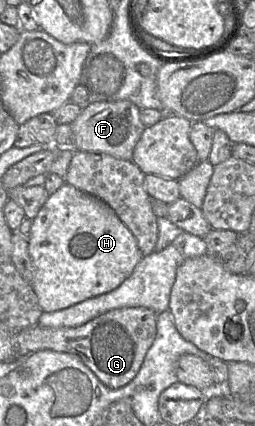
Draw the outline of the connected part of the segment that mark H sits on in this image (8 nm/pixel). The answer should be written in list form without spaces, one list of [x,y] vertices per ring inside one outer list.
[[[64,183],[49,195],[32,220],[28,250],[33,265],[32,289],[43,312],[55,312],[108,293],[134,271],[142,256],[135,237],[116,213],[102,200]]]

